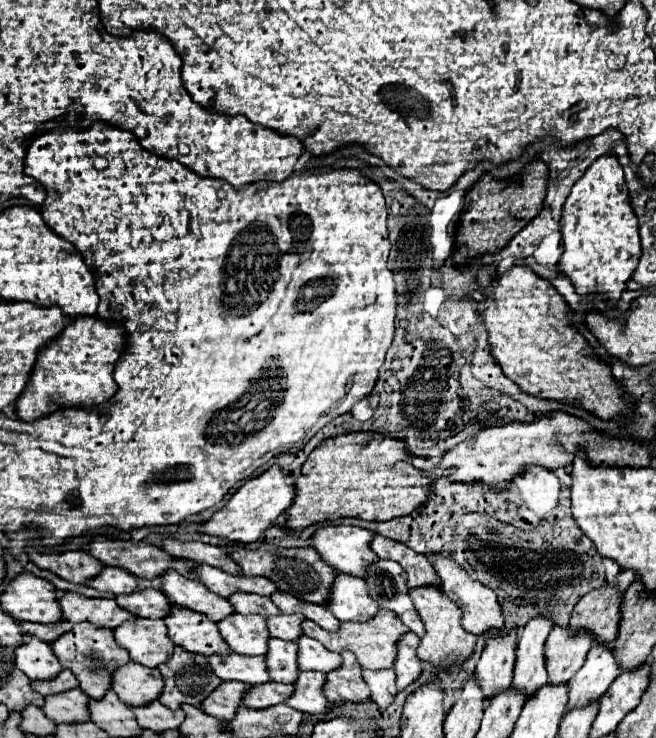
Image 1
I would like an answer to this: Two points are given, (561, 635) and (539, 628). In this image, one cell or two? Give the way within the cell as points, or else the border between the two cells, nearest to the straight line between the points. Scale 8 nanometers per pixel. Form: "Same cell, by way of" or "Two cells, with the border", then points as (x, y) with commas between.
Two cells, with the border (549, 681), (547, 668), (545, 665), (545, 643), (548, 639), (548, 636), (550, 635), (550, 632), (552, 631), (552, 628), (555, 625)

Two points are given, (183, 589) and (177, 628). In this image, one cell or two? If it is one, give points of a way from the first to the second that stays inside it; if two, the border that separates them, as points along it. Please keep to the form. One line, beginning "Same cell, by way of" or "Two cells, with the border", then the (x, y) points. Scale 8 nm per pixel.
Two cells, with the border (171, 604), (176, 603), (185, 609), (205, 614), (205, 617), (217, 623)

